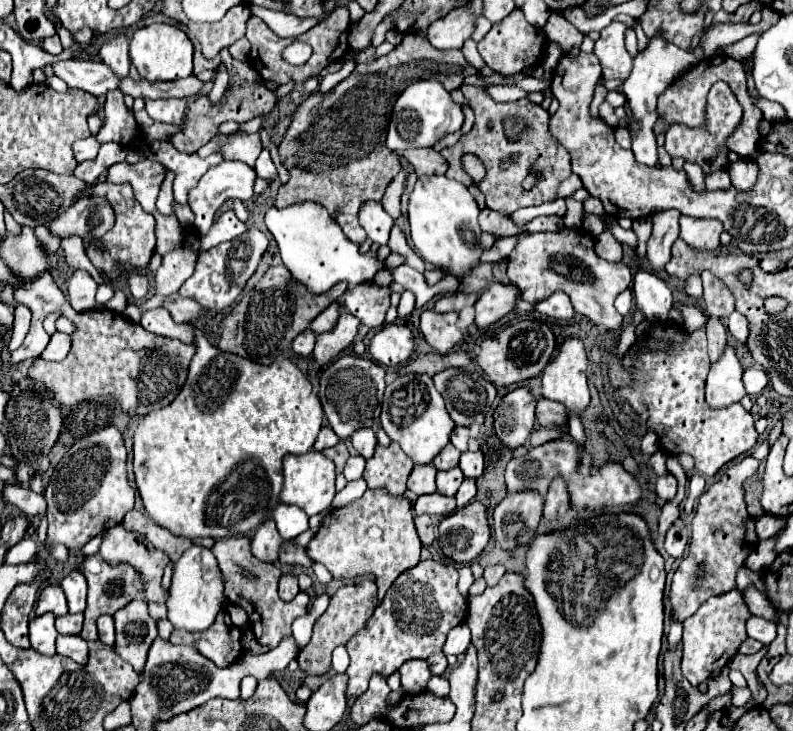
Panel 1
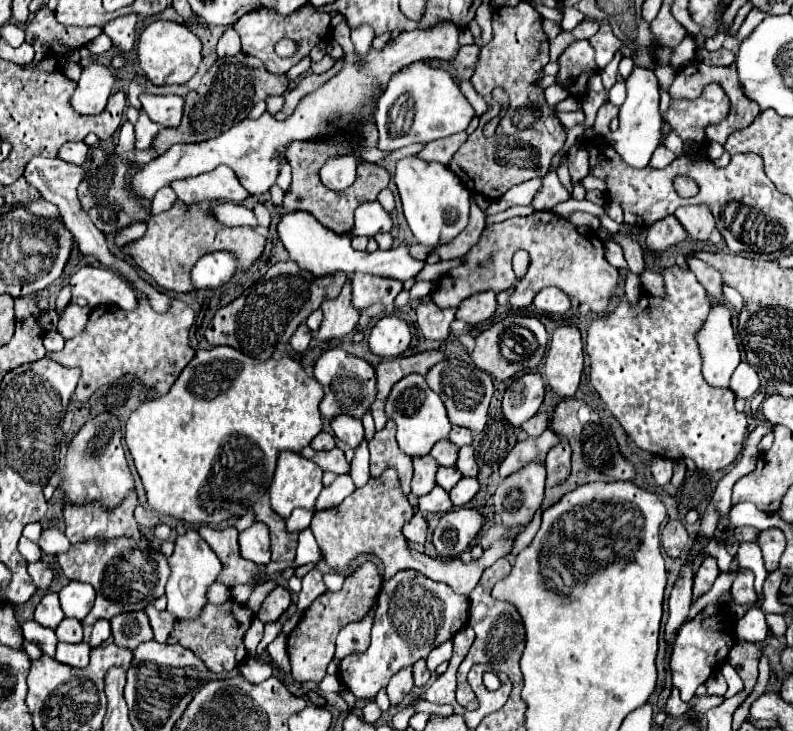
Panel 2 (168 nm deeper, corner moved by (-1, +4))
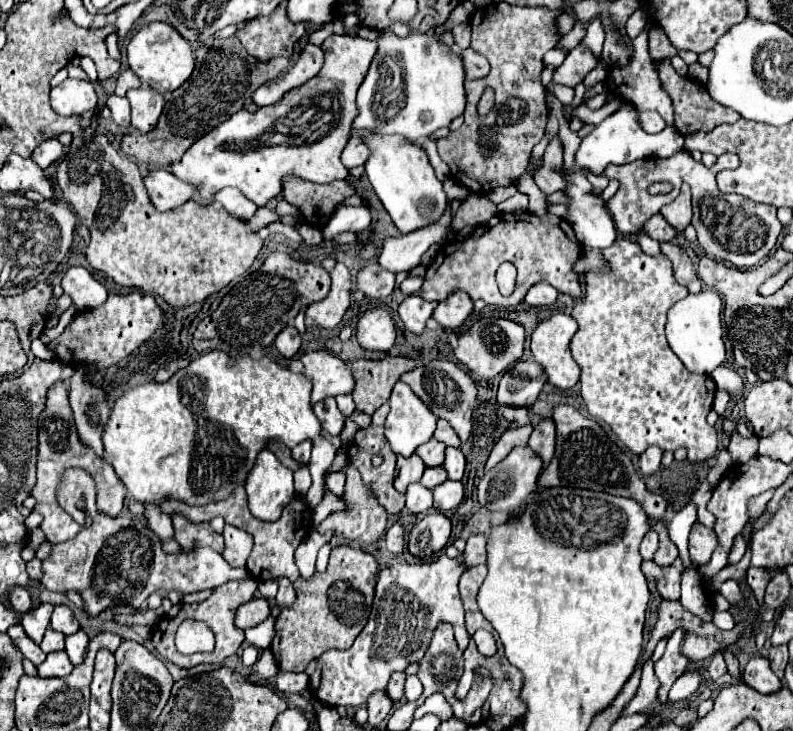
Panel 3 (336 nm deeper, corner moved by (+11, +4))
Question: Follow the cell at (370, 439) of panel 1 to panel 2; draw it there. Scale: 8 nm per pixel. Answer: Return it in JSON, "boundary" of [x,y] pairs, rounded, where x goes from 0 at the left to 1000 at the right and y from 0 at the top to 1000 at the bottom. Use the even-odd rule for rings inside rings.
{"boundary":[[[430,566],[427,572],[417,575],[417,585],[422,591],[422,596],[427,602],[433,602],[440,613],[453,613],[455,605],[460,602],[460,585],[455,580],[455,575],[448,572],[438,572],[435,566]]]}

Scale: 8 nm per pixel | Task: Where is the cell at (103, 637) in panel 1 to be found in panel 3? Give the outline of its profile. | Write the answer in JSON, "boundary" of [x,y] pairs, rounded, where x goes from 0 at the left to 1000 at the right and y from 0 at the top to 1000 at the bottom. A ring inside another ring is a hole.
{"boundary":[[[100,862],[100,865],[90,867],[90,870],[82,870],[82,892],[84,892],[92,911],[105,906],[110,881],[112,881],[112,873],[110,873],[110,867],[105,862]]]}

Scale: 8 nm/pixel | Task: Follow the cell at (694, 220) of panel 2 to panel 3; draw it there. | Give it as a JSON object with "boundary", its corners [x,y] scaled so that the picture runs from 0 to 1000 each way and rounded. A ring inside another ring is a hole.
{"boundary":[[[866,252],[859,257],[859,265],[846,279],[839,279],[834,285],[834,293],[856,317],[864,315],[866,306],[871,306],[874,287],[871,287],[871,263],[869,263],[869,254]]]}

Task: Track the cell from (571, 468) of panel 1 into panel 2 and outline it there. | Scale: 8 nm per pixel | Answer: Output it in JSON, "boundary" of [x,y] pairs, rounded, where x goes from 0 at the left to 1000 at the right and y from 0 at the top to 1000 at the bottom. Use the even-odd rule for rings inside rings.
{"boundary":[[[687,588],[680,599],[665,599],[660,605],[652,605],[652,610],[642,618],[642,624],[634,629],[629,646],[637,657],[642,648],[657,643],[667,632],[685,635],[690,618],[705,607],[705,596],[697,588]]]}

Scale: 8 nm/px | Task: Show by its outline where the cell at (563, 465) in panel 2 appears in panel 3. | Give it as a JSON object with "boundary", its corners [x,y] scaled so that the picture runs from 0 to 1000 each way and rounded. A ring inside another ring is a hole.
{"boundary":[[[687,572],[680,580],[675,580],[665,607],[670,616],[675,616],[685,627],[685,635],[690,637],[690,632],[695,632],[695,621],[700,618],[700,580],[697,580],[697,575]]]}

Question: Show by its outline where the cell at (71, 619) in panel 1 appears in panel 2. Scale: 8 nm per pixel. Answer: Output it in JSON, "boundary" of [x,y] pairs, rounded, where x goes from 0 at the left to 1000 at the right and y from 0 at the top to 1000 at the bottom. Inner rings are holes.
{"boundary":[[[79,845],[79,851],[69,859],[69,867],[72,867],[72,876],[74,878],[102,878],[105,876],[105,859],[102,859],[102,851],[95,848],[95,845]]]}

